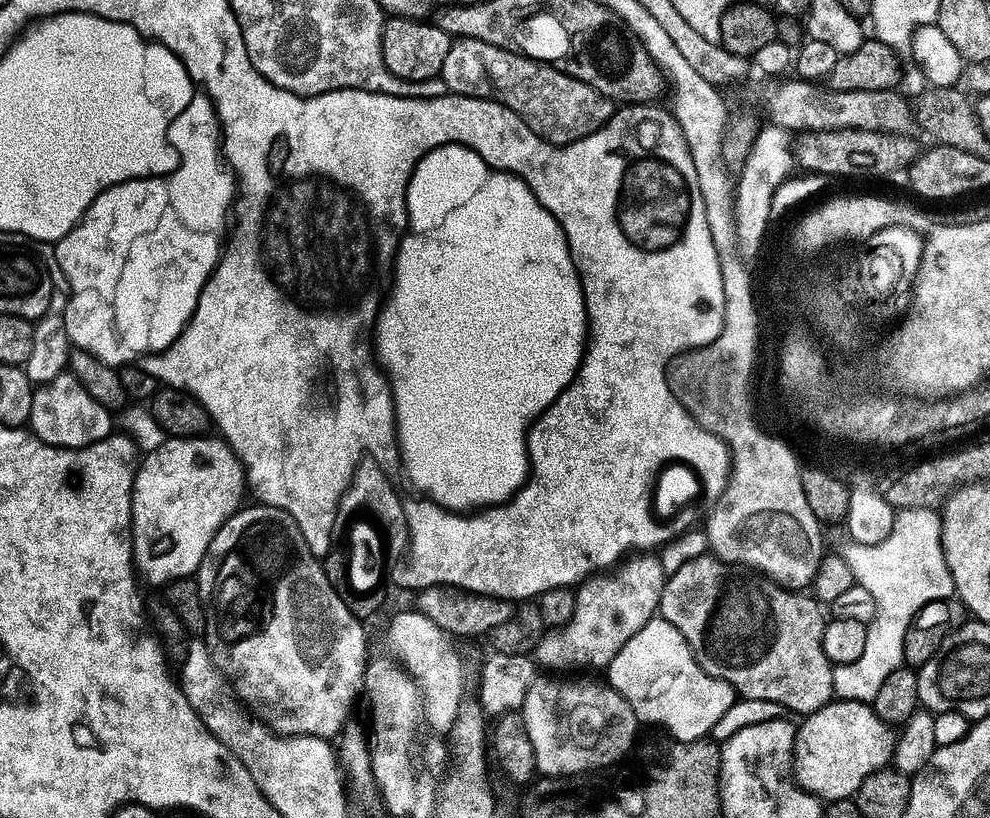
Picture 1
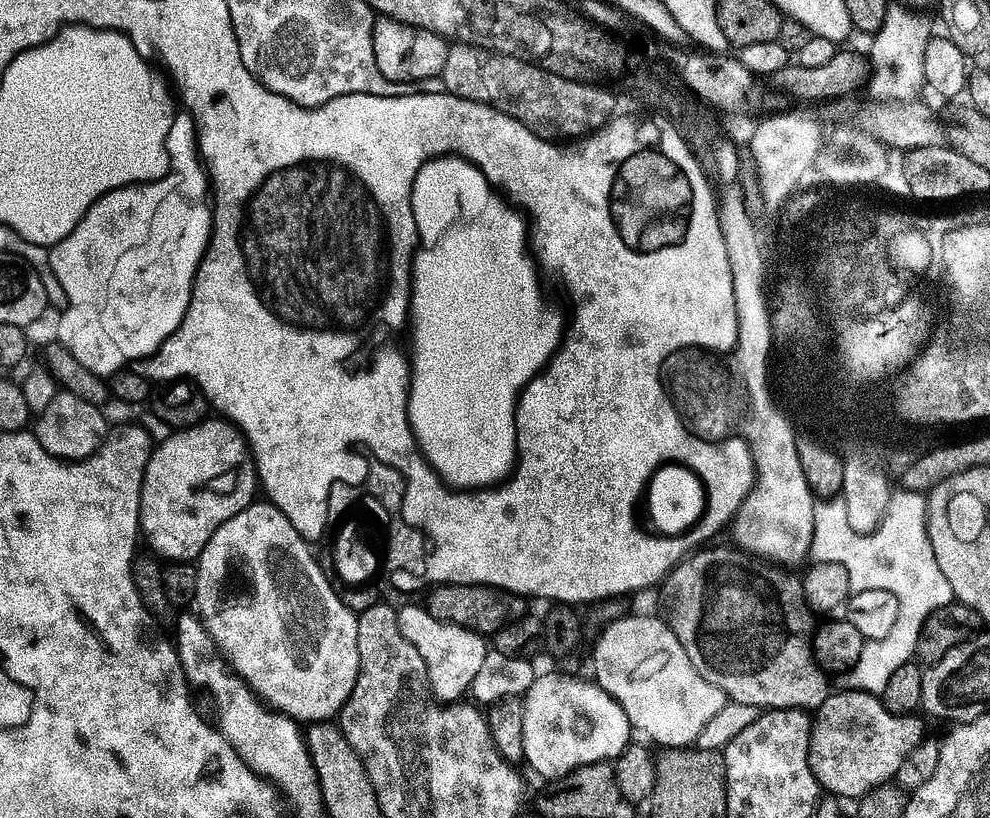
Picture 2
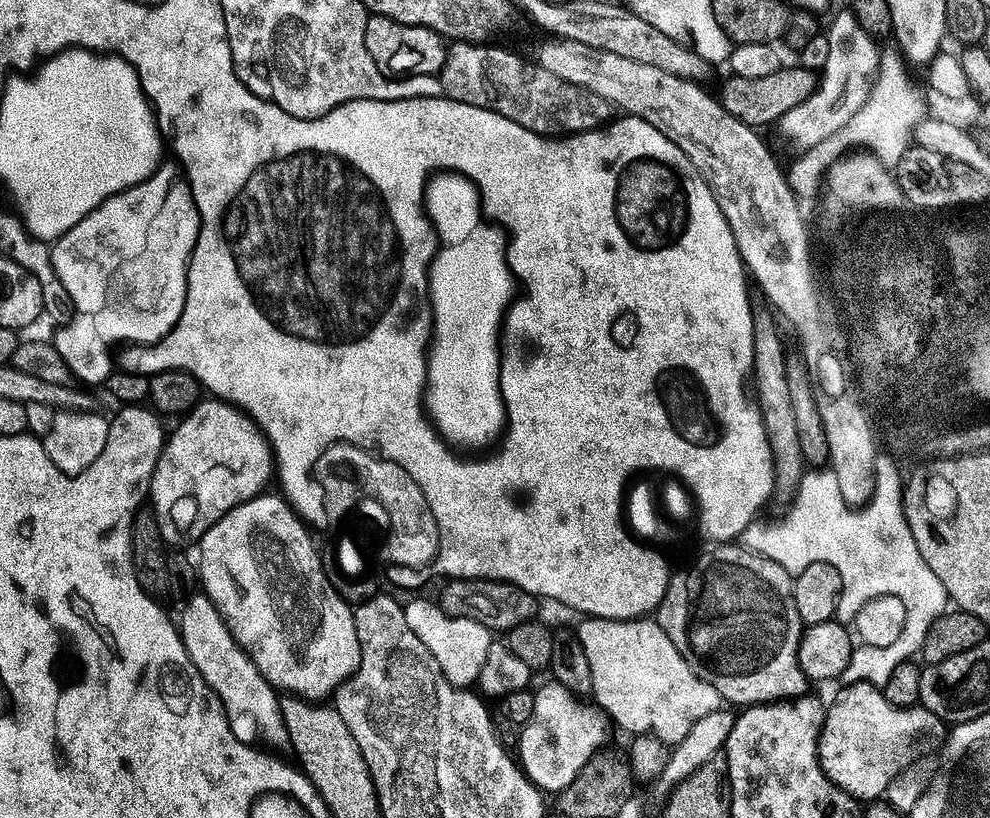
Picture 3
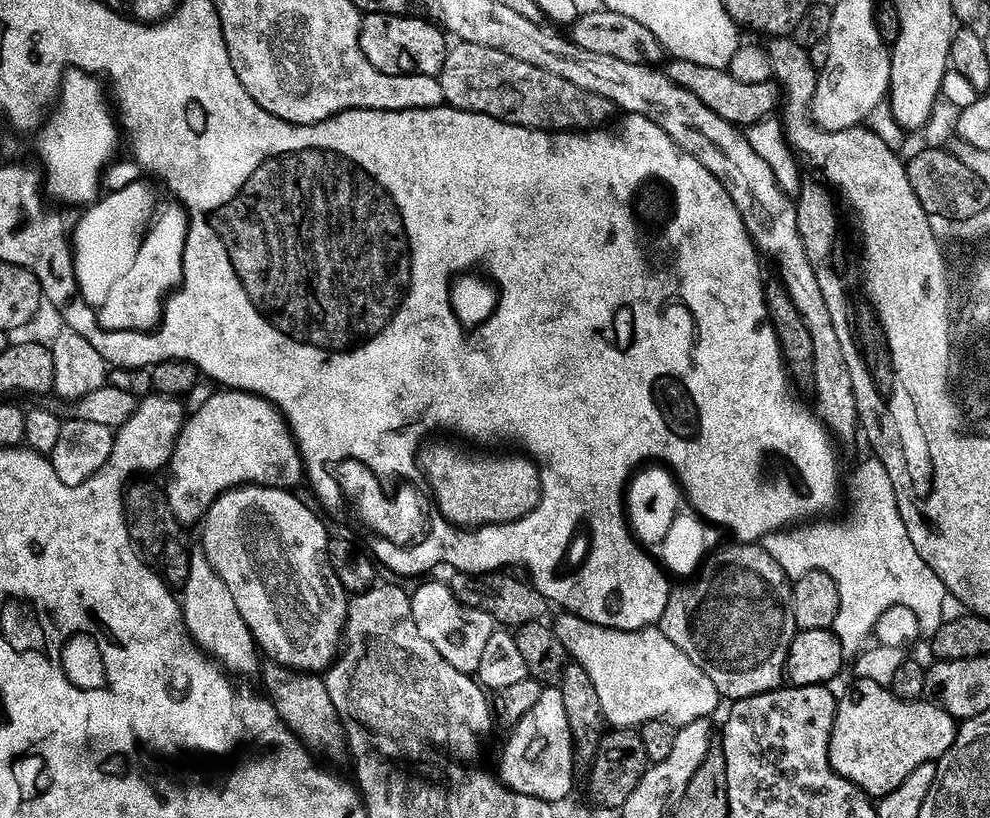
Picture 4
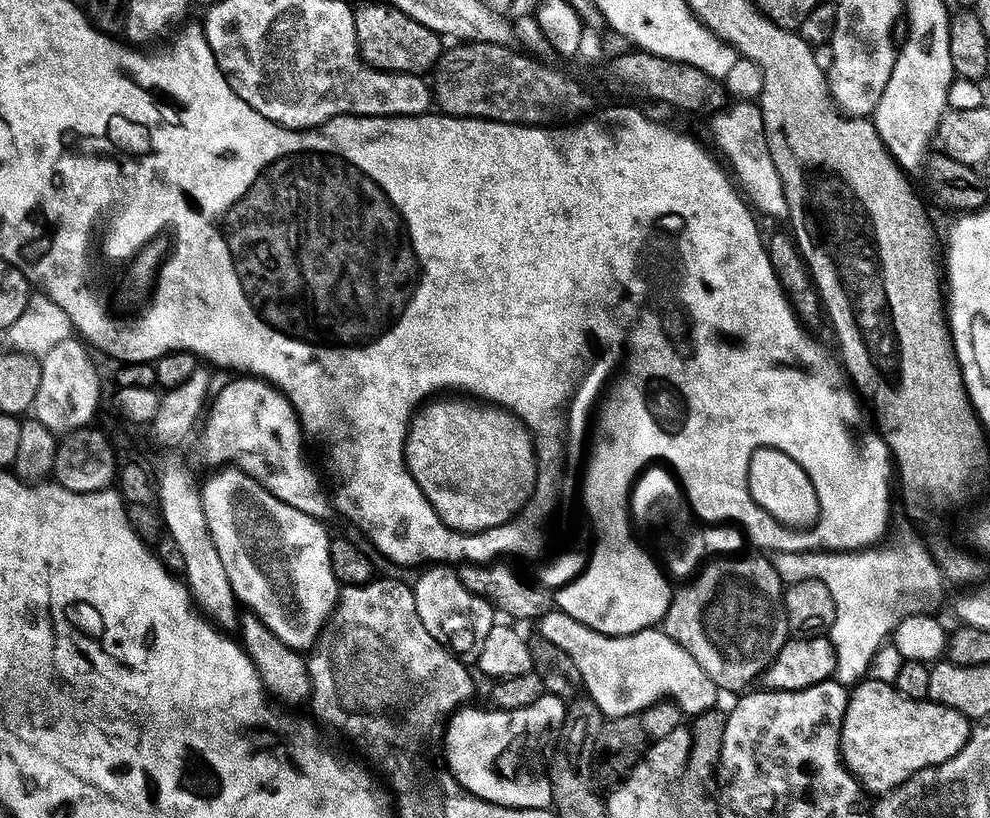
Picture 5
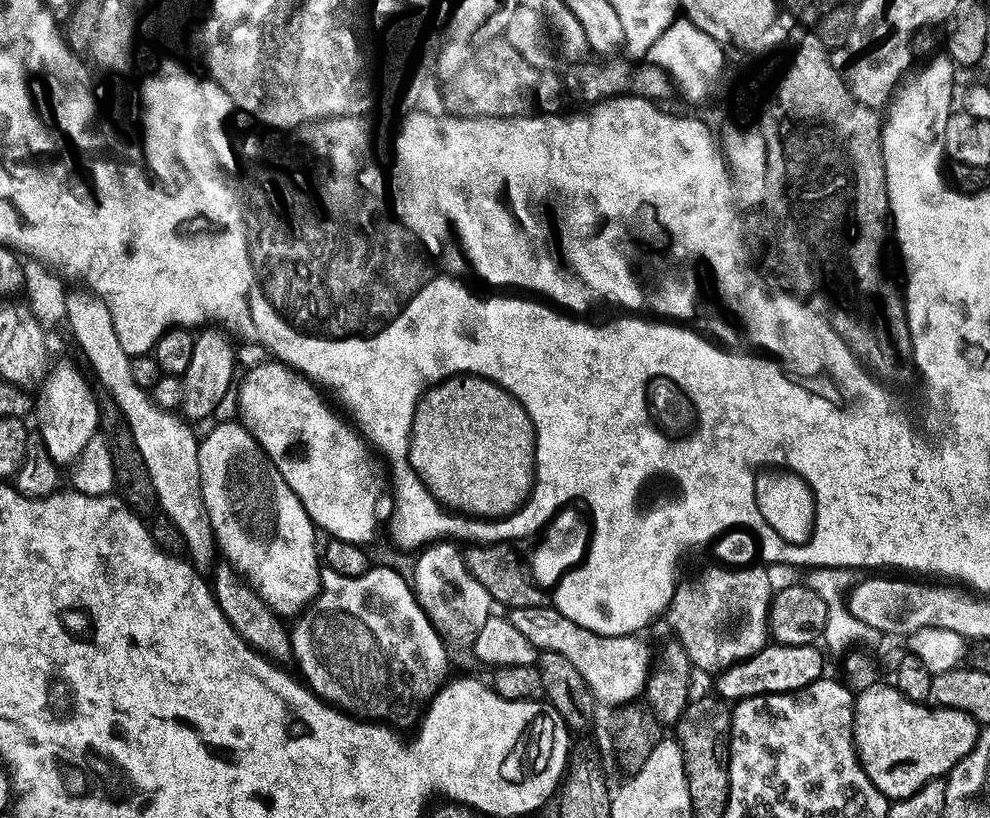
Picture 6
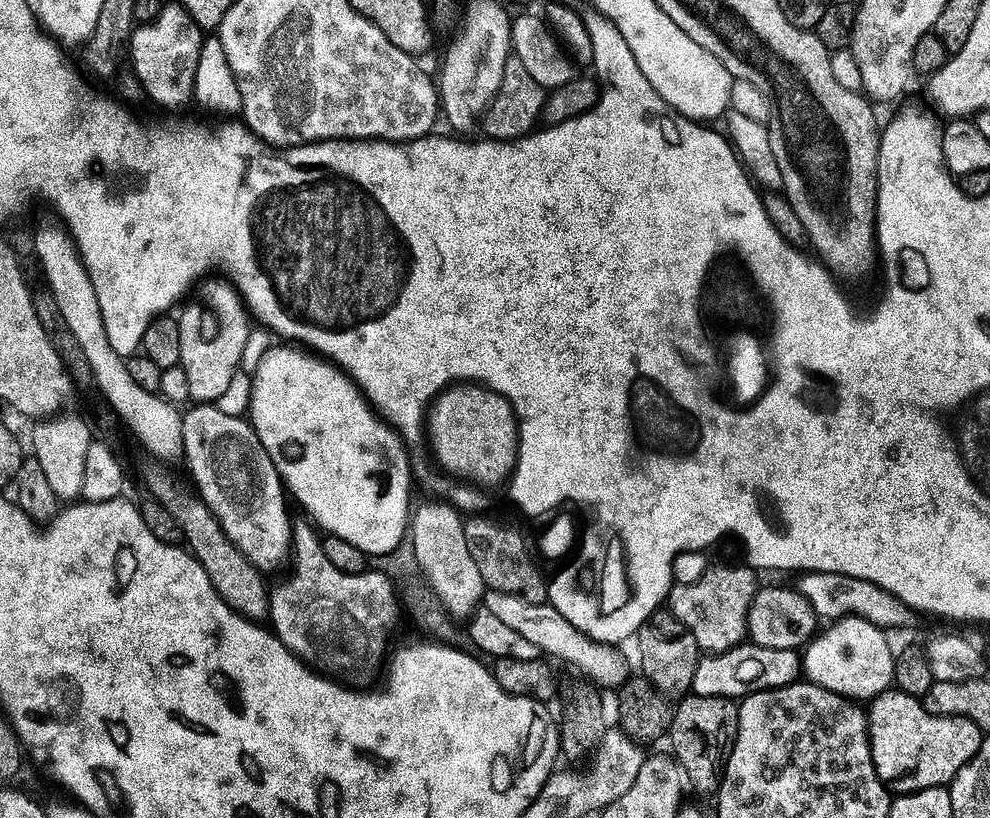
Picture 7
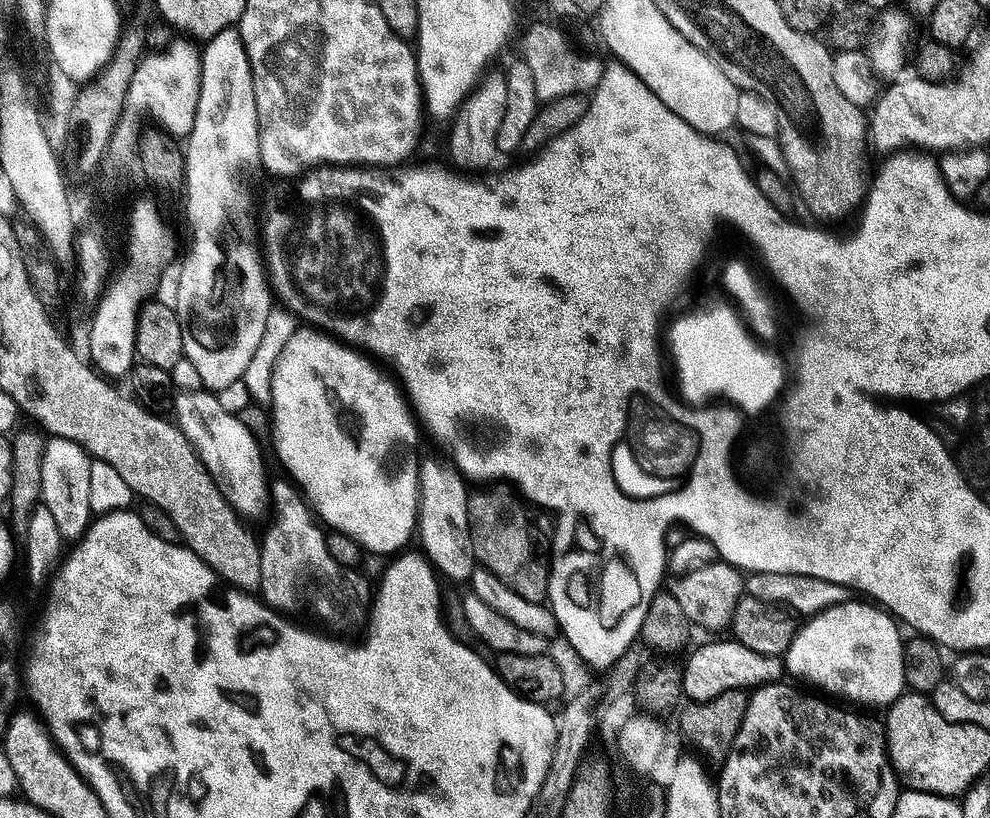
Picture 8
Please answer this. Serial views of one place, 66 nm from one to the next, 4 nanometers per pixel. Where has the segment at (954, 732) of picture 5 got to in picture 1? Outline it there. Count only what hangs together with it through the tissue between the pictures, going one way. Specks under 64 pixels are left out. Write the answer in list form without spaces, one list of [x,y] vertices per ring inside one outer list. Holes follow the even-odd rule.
[[[837,699],[799,725],[796,781],[822,802],[851,801],[868,778],[893,763],[897,741],[894,728],[881,720],[871,703]]]

